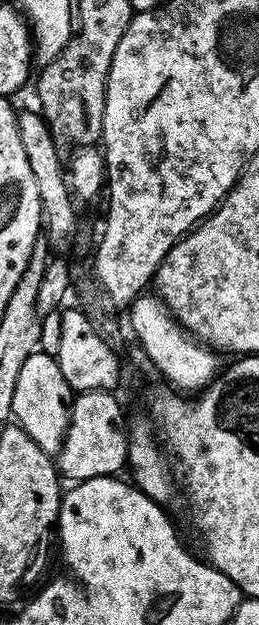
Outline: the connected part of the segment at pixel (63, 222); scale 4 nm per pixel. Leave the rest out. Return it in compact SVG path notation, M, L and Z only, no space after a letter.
M21 112L16 119L16 126L22 139L22 151L26 151L26 159L30 159L30 171L34 171L34 179L38 183L40 196L40 219L42 233L48 241L64 253L72 245L72 236L76 233L76 209L72 206L74 194L66 180L66 165L60 162L60 149L52 138L49 122L39 112Z

